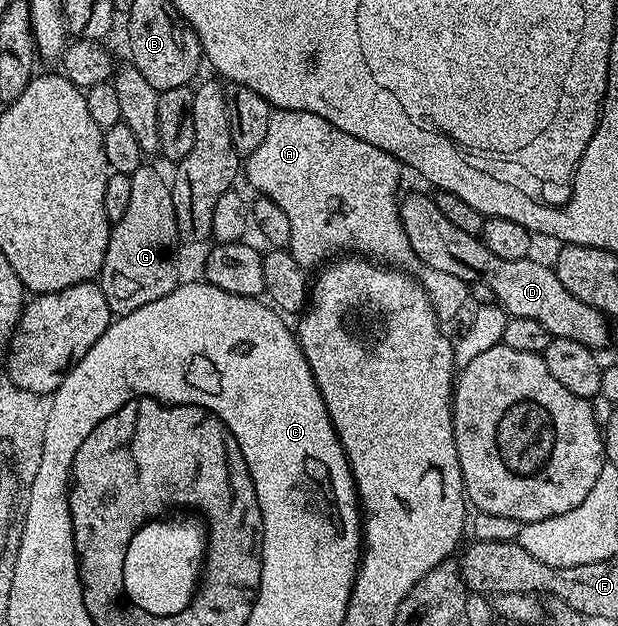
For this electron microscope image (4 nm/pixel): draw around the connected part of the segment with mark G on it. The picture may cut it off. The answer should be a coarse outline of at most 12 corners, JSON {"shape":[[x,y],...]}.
{"shape":[[129,173],[96,282],[115,317],[180,283],[171,185]]}

